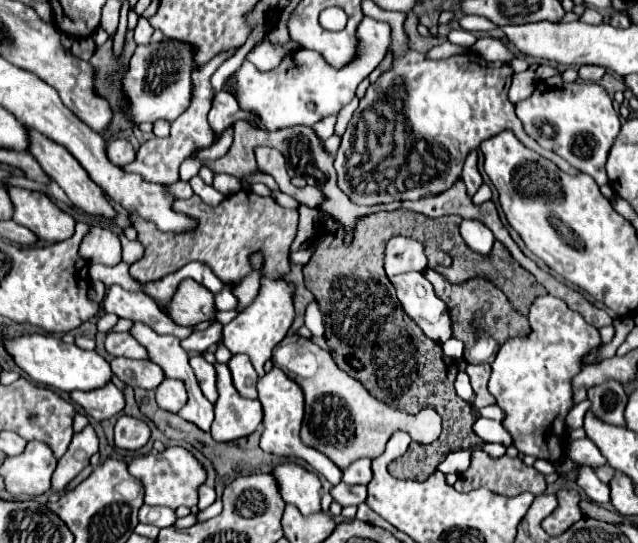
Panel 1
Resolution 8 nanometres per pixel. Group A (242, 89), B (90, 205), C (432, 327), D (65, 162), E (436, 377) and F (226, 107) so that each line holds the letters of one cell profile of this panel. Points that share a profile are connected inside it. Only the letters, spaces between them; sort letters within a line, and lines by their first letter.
A
B D
C
E
F

